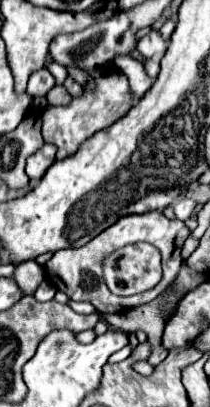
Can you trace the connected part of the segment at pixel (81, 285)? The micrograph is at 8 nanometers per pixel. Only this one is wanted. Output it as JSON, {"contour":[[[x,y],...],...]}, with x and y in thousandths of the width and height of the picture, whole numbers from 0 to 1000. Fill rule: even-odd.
{"contour":[[[714,518],[695,528],[600,528],[600,533],[562,538],[533,558],[486,568],[467,582],[448,582],[429,597],[410,597],[400,607],[324,607],[324,612],[267,617],[248,627],[248,636],[210,651],[210,666],[219,666],[219,681],[238,686],[238,695],[267,710],[305,715],[343,740],[419,740],[476,769],[571,769],[590,759],[629,759],[629,754],[714,744],[838,686],[838,676],[867,656],[857,612],[867,612],[886,582],[895,582],[886,553],[867,543],[790,538],[781,523],[762,523],[762,518]],[[638,592],[705,592],[762,612],[771,646],[781,646],[781,681],[743,705],[724,705],[714,715],[686,715],[667,725],[638,725],[638,730],[533,725],[533,715],[514,715],[514,705],[495,695],[495,671],[486,671],[495,627],[524,627],[533,617],[552,617],[610,597],[638,597]]]}

